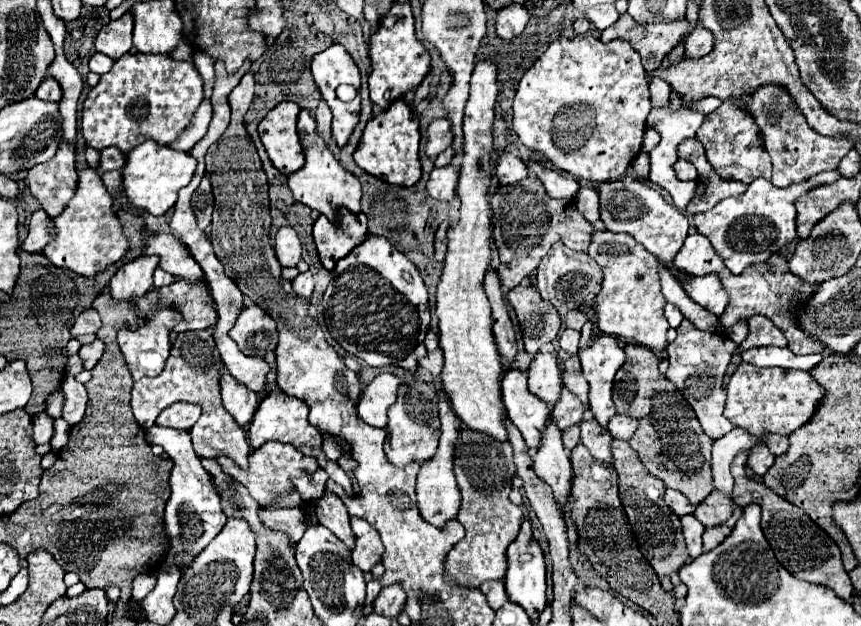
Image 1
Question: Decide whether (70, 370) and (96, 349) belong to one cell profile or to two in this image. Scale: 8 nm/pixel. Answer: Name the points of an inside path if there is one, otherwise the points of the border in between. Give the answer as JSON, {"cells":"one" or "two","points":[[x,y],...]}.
{"cells":"two","points":[[78,354],[80,356],[80,359],[82,359],[82,363],[84,363],[85,370]]}

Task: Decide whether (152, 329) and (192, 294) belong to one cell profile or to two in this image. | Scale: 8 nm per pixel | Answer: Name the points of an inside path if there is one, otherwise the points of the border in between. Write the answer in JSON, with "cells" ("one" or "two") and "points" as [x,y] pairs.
{"cells":"two","points":[[140,321],[148,320],[149,316],[151,316],[151,314],[154,311],[163,308],[173,307],[181,315],[180,322],[172,329],[173,335]]}

